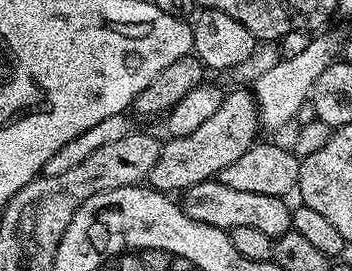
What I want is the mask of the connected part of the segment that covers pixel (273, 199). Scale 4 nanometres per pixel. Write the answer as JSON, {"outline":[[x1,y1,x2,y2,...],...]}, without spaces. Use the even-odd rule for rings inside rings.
{"outline":[[209,179,200,184,193,185,182,193,181,207,185,214,189,214,189,218,193,218,197,222,205,222,209,226,217,226,224,230,230,230,237,226,254,226,257,230,261,230,264,234,270,236,284,236,285,233,292,231,291,213,292,205,287,205,288,201,281,196,270,196,269,194,253,194,246,190,233,190,230,186,225,186,219,179]]}

